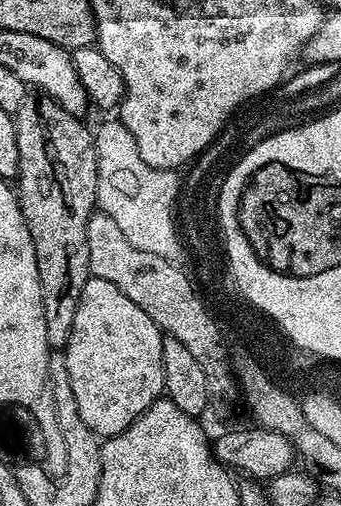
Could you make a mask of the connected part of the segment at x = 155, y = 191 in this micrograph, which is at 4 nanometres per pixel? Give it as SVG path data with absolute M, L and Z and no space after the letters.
M119 120L105 122L95 130L98 150L98 198L100 213L111 216L123 236L151 252L155 256L173 260L179 255L178 241L173 235L174 207L178 201L172 174L162 174L159 168L151 168L135 144L135 136Z

